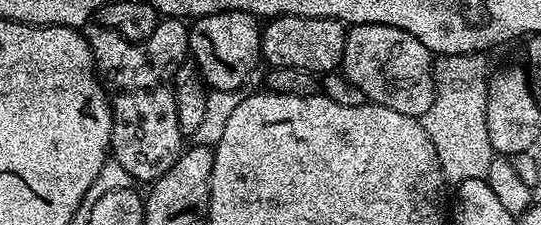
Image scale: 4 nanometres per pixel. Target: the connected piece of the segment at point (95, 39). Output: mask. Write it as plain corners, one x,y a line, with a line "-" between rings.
164,17
153,36
140,42
125,40
121,32
98,24
82,27
81,33
89,44
95,73
111,104
110,157
136,183
150,184
165,176
185,149
185,136
177,124
175,73
189,58
188,23
181,18

